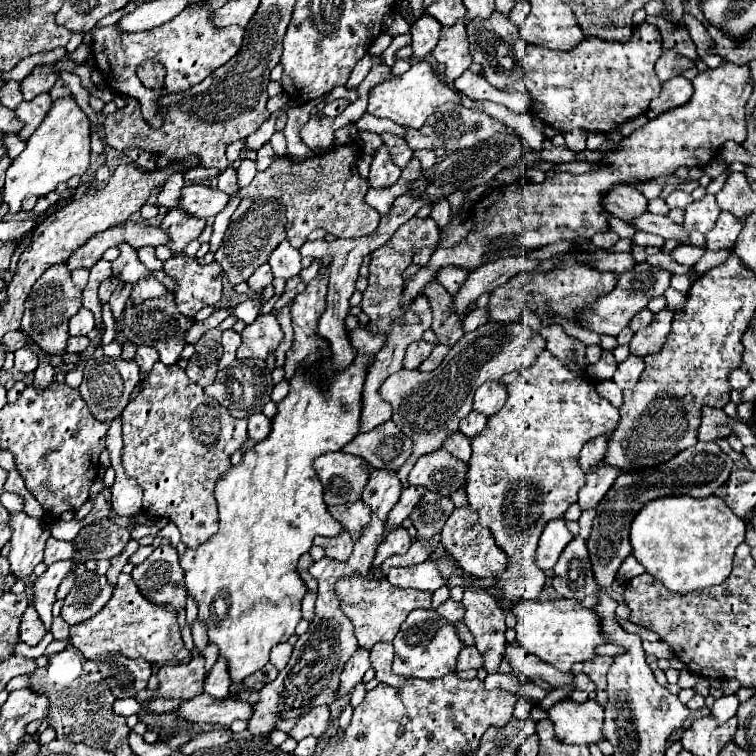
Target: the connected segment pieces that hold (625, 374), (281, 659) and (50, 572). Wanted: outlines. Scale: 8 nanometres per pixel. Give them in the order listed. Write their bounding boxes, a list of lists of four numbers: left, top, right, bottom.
[[613,354,641,388],[271,642,291,670],[33,560,73,628]]

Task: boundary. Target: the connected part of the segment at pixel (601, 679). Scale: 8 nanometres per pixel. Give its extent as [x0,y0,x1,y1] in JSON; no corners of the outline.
[583,656,613,706]

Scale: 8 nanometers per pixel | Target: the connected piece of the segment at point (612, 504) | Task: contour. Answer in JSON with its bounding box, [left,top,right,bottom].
[587,442,733,588]

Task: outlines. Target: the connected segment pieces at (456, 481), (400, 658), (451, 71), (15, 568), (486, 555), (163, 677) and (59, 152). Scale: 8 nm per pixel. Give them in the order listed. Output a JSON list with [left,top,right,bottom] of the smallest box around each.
[[409,448,467,496],[393,610,465,678],[431,20,473,86],[9,512,51,578],[441,504,507,578],[155,656,205,700],[3,96,89,214]]

